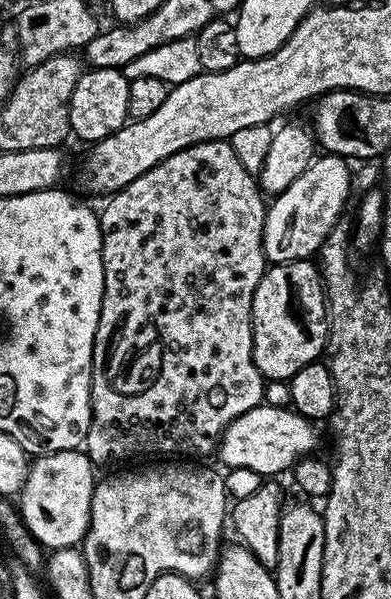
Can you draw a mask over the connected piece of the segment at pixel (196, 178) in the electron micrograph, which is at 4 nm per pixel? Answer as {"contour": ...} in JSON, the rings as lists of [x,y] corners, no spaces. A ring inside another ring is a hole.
{"contour":[[[222,140],[219,142],[200,142],[194,146],[188,146],[186,150],[175,152],[167,156],[155,168],[143,172],[143,176],[136,178],[131,184],[127,184],[123,189],[117,191],[108,199],[105,211],[100,211],[101,220],[101,251],[103,252],[103,276],[105,277],[105,287],[103,288],[103,300],[101,301],[101,311],[99,312],[99,324],[95,332],[95,344],[93,345],[93,415],[89,421],[89,431],[85,437],[84,451],[94,464],[101,462],[125,462],[128,458],[137,458],[140,454],[182,454],[182,459],[197,460],[200,454],[212,455],[219,445],[221,433],[230,426],[243,412],[251,412],[251,408],[262,405],[265,397],[265,383],[267,379],[255,368],[253,359],[253,313],[251,304],[255,300],[255,288],[259,288],[259,280],[265,275],[267,269],[267,259],[263,244],[263,224],[265,223],[265,211],[267,209],[266,199],[263,197],[263,191],[259,185],[258,179],[239,162],[239,157],[235,156],[230,143]]]}

